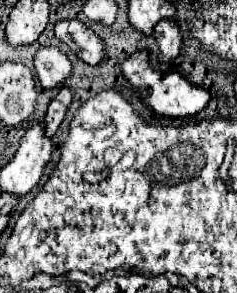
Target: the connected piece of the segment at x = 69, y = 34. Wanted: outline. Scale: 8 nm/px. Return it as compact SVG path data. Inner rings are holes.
M63 20L55 26L55 36L65 42L83 62L97 66L105 58L105 42L83 22Z

